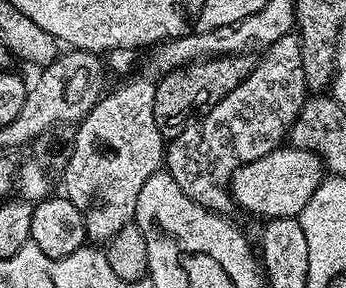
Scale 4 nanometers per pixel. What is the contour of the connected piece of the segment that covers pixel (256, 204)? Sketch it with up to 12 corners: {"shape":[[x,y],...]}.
{"shape":[[281,147],[232,176],[233,202],[299,218],[325,176],[320,156]]}

